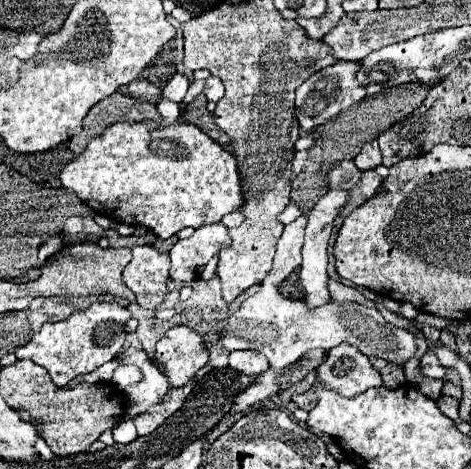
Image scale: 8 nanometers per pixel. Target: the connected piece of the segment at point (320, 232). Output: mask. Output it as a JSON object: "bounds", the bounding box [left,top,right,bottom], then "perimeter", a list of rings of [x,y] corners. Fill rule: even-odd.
{"bounds":[299,190,349,308],"perimeter":[[[329,190],[321,200],[319,204],[309,212],[309,224],[307,224],[307,230],[305,230],[305,244],[303,244],[303,264],[301,264],[301,272],[299,272],[299,278],[301,278],[301,284],[303,284],[303,290],[305,290],[305,298],[303,302],[309,306],[309,308],[317,308],[317,306],[323,306],[331,300],[329,296],[329,290],[327,290],[327,240],[331,236],[331,226],[333,226],[333,220],[335,216],[339,214],[341,206],[347,202],[349,194],[343,192],[343,190]]]}

